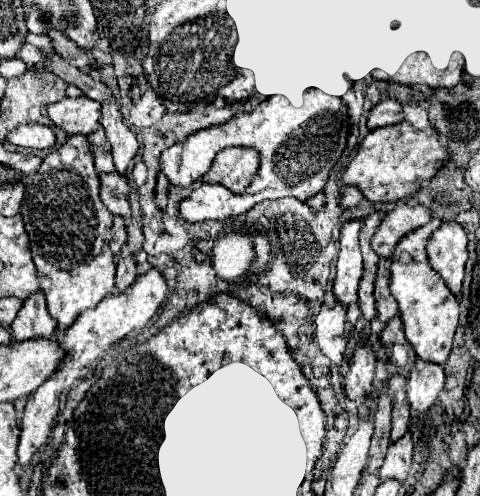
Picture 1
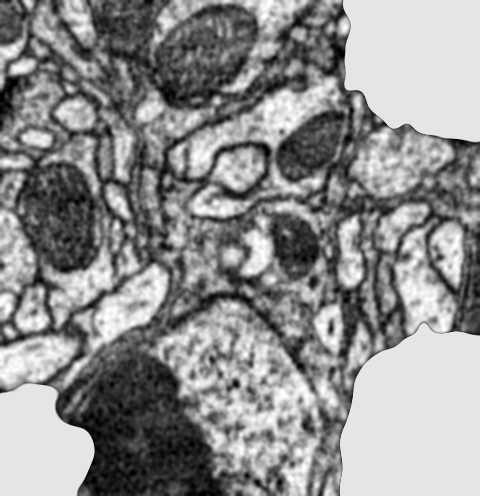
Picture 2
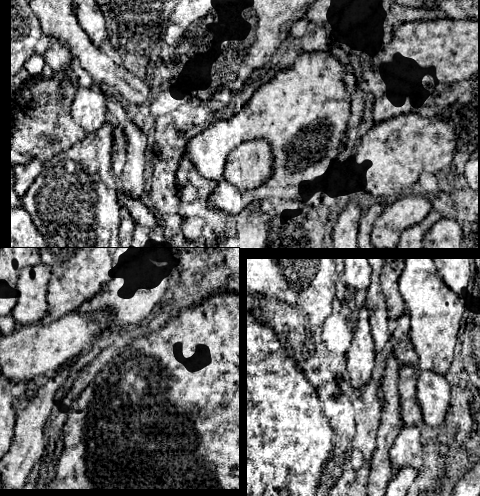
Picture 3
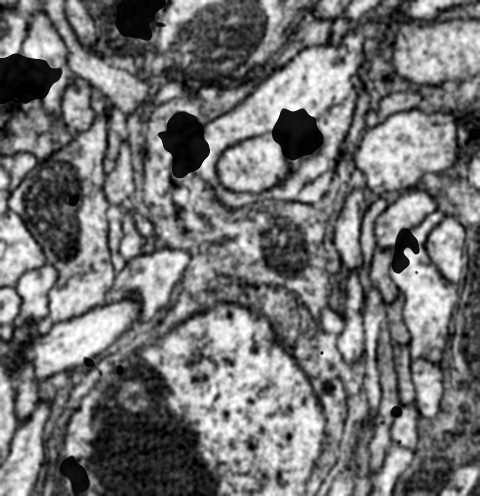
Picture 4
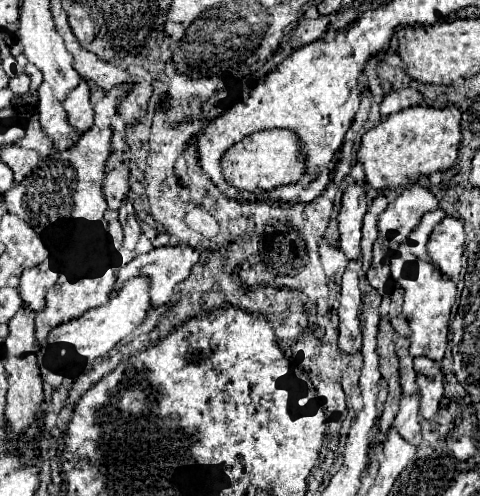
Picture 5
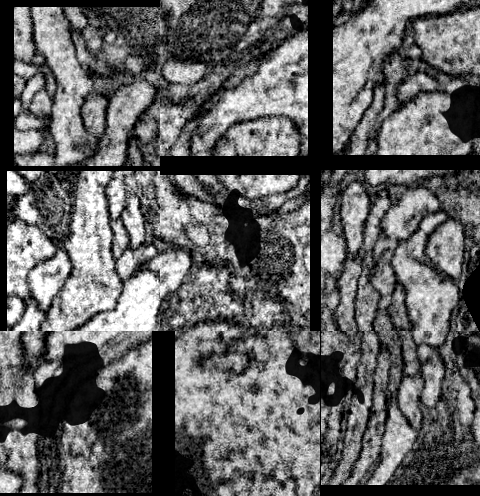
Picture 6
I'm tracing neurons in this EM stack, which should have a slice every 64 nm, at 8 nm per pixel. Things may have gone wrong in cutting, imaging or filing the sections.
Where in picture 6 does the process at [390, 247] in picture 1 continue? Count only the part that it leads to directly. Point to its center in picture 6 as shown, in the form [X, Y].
[401, 222]

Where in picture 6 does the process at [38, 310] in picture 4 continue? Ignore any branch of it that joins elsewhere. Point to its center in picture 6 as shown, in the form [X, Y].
[47, 278]

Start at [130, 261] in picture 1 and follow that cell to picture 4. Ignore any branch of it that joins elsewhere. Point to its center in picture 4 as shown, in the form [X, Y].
[132, 243]

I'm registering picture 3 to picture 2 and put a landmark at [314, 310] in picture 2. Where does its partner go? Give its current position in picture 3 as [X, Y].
[320, 321]

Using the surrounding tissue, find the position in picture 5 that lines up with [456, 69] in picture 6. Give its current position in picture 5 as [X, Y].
[443, 80]

